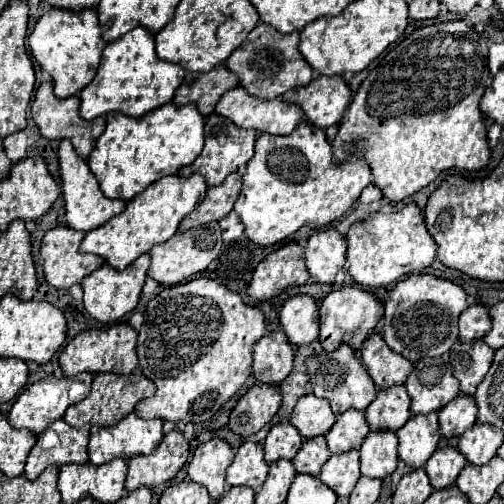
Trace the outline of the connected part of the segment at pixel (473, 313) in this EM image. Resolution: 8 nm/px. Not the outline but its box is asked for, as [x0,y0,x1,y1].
[459,305,491,343]

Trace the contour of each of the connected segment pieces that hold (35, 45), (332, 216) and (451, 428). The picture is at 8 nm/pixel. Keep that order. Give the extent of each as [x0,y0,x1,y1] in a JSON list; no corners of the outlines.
[[29,9,105,97],[233,123,371,245],[439,393,477,439]]

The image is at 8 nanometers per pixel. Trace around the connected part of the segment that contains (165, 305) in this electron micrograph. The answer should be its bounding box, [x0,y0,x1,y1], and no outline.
[135,277,265,423]

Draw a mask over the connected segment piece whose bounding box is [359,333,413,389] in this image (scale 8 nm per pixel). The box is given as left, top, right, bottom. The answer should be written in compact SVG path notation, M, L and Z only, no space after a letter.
M373 333L373 337L365 341L359 357L377 389L403 385L409 373L413 371L413 363L401 355L395 355L379 333Z

